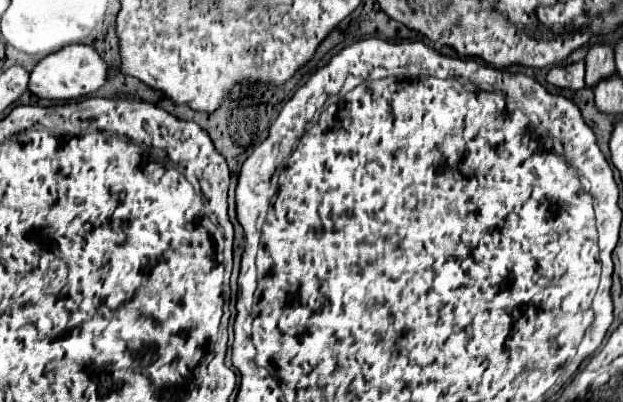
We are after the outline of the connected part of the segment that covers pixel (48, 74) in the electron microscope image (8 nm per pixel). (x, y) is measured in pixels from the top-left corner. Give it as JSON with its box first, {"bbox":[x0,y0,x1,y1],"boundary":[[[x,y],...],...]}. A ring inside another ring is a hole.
{"bbox":[28,44,108,100],"boundary":[[[70,44],[46,56],[34,66],[34,70],[30,72],[28,90],[48,100],[76,100],[102,88],[106,80],[108,80],[108,64],[102,60],[102,56],[92,46]]]}

